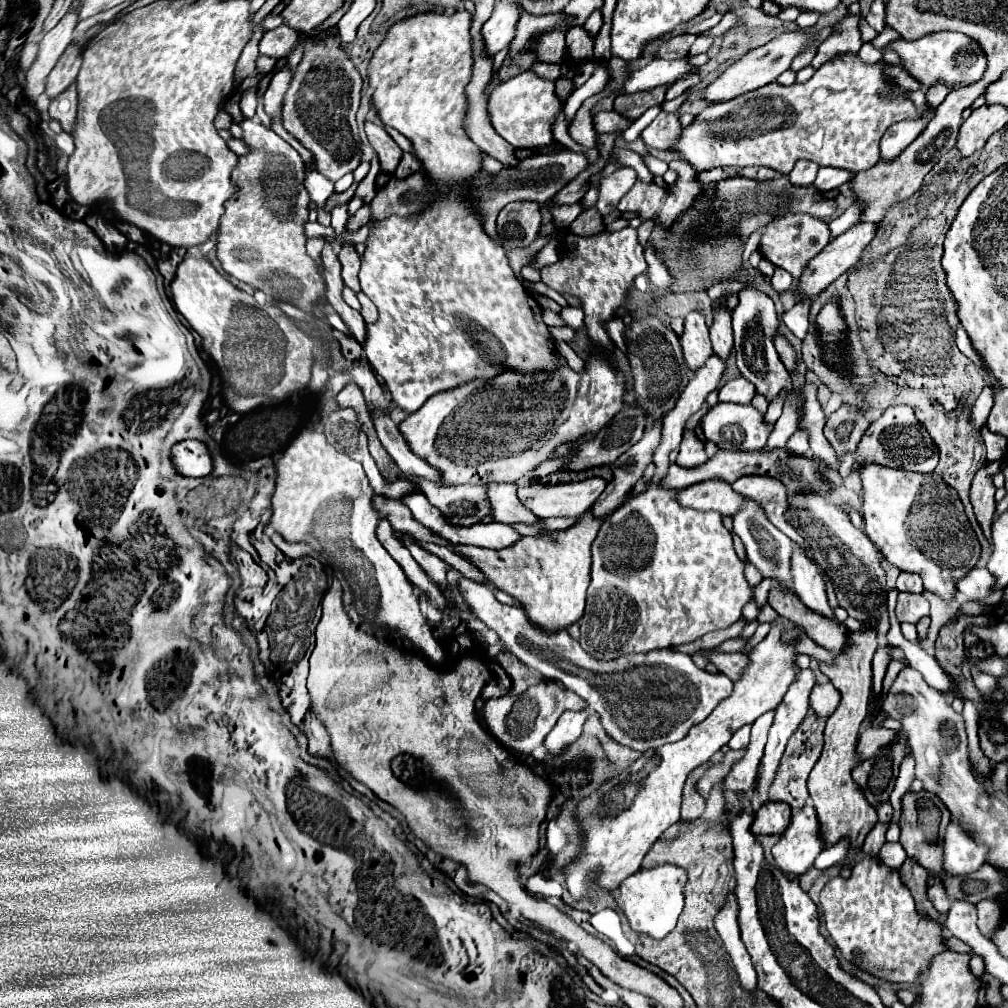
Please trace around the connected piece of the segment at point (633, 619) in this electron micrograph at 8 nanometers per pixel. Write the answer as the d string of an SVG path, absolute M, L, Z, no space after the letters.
M711 356L703 368L699 368L693 376L693 380L687 384L685 392L681 394L681 400L665 416L663 430L661 430L661 442L653 450L653 464L655 464L655 476L651 478L645 492L631 498L611 514L599 528L597 538L591 544L593 554L593 568L591 568L591 586L587 590L587 608L581 624L581 646L599 660L615 660L617 656L629 654L629 652L651 652L659 648L671 648L679 644L693 642L707 632L727 628L733 622L739 620L741 608L747 602L755 602L757 608L763 608L767 604L767 594L773 587L773 580L763 579L757 588L751 588L743 576L743 562L737 558L733 550L731 532L723 526L721 514L717 512L697 512L693 508L683 508L677 504L677 494L673 490L667 490L661 486L663 476L669 468L669 454L671 450L679 448L683 438L685 422L691 414L695 414L707 394L717 388L721 376L723 376L725 364Z

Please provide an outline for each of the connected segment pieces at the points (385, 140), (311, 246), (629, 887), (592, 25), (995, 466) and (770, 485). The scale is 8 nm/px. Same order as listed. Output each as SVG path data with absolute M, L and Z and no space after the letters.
M365 122L365 134L381 160L381 172L391 176L401 160L401 154L403 154L401 148L393 142L393 138L385 132L383 126L377 126L373 122Z
M311 238L311 240L307 240L307 254L309 254L317 264L321 264L321 262L319 262L319 254L321 254L323 244L325 244L323 238Z
M663 862L649 870L639 870L639 872L631 874L629 878L625 878L617 886L617 892L613 892L613 896L619 904L619 908L623 910L623 914L627 916L633 932L645 934L653 940L661 940L677 924L677 918L683 910L683 886L685 884L687 884L685 868Z
M601 9L595 10L595 12L593 12L593 14L591 14L587 19L587 22L584 24L584 28L591 38L595 38L602 26L602 23Z
M1003 460L983 466L975 474L973 484L971 484L971 504L975 510L975 518L981 524L987 540L991 540L991 524L993 524L993 514L995 514L995 486L991 482L991 476L999 470L1003 470Z
M741 476L737 482L733 482L733 490L741 496L757 502L771 524L775 524L783 534L804 550L808 550L808 544L802 536L795 532L795 528L789 526L785 520L785 508L787 508L787 490L785 486L769 476Z

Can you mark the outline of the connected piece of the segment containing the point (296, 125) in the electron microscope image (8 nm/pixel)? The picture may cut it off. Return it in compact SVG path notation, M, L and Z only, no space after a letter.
M327 34L307 44L283 98L281 122L283 128L311 152L317 172L329 180L339 180L361 162L361 140L355 122L359 98L361 76L341 48L337 36Z

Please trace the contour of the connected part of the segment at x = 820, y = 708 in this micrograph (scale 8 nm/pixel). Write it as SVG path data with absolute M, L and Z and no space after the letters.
M823 684L823 686L815 686L811 690L809 696L809 706L813 708L813 712L817 716L831 716L831 712L837 708L839 704L839 692L837 688L833 688L833 684Z

